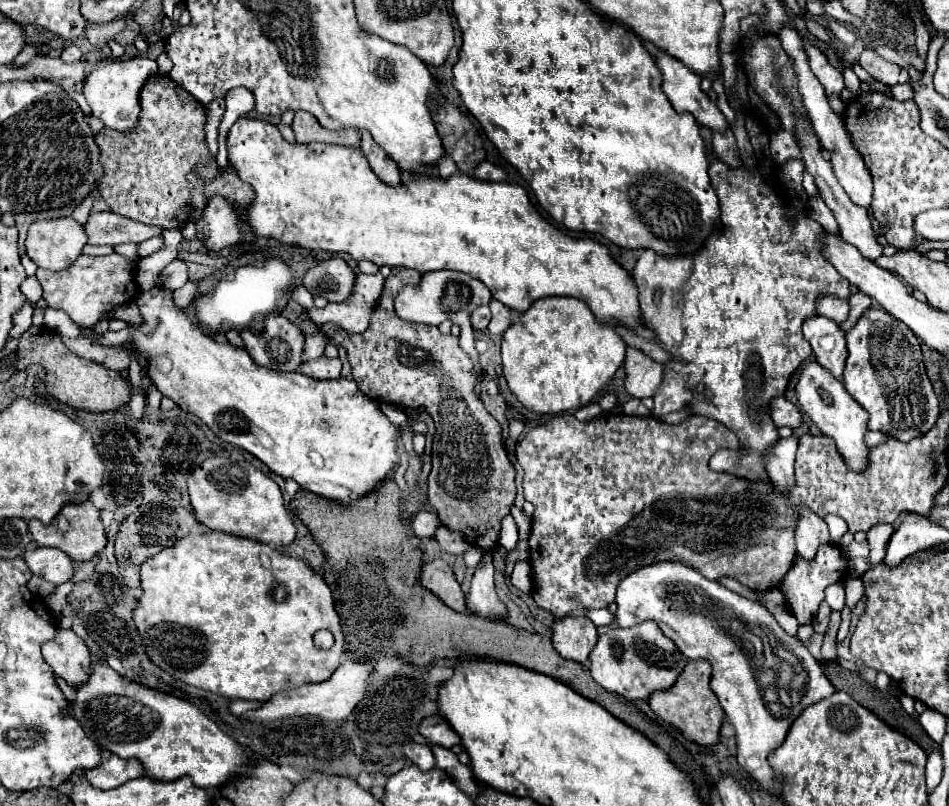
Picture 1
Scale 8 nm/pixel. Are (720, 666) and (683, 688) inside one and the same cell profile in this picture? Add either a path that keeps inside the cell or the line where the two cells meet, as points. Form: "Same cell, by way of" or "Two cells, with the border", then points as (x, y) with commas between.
Two cells, with the border (688, 659), (705, 659), (711, 664), (710, 687), (719, 699), (719, 704), (725, 711), (726, 719)

